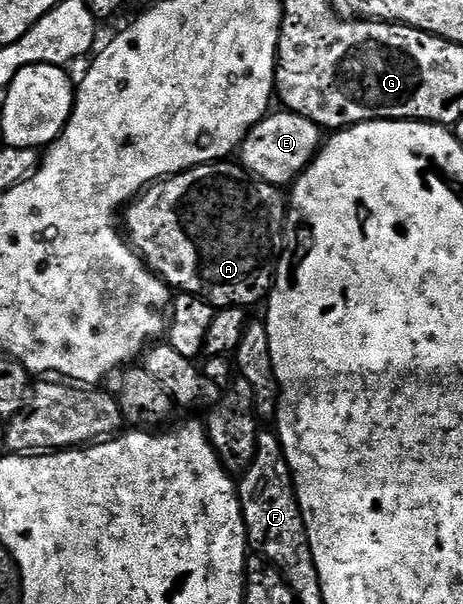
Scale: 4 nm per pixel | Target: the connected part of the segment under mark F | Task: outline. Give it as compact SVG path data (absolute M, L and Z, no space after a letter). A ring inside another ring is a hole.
M262 430L258 434L253 464L239 479L239 494L245 531L252 550L272 563L285 576L286 583L321 583L301 516L297 491L293 488L293 474L285 460L281 440L272 430Z

